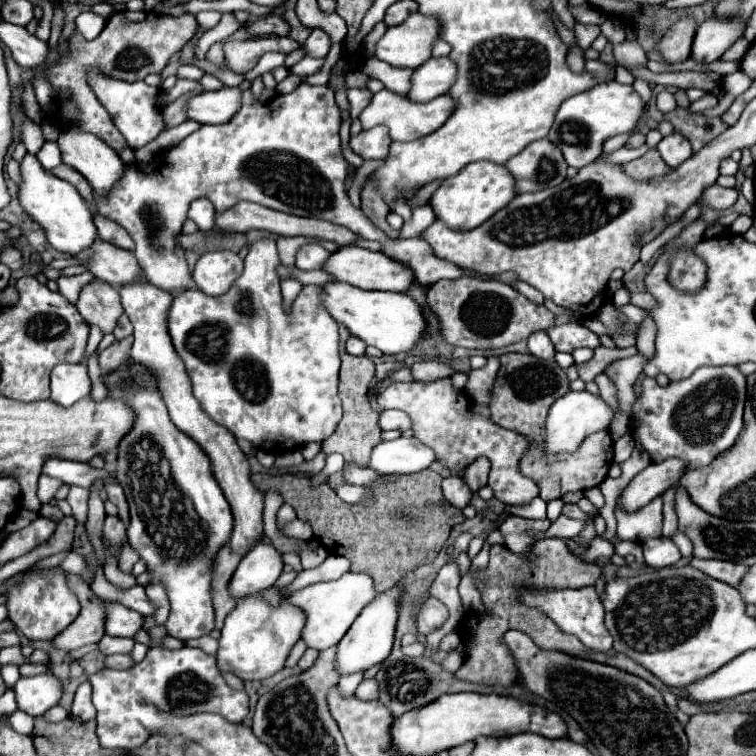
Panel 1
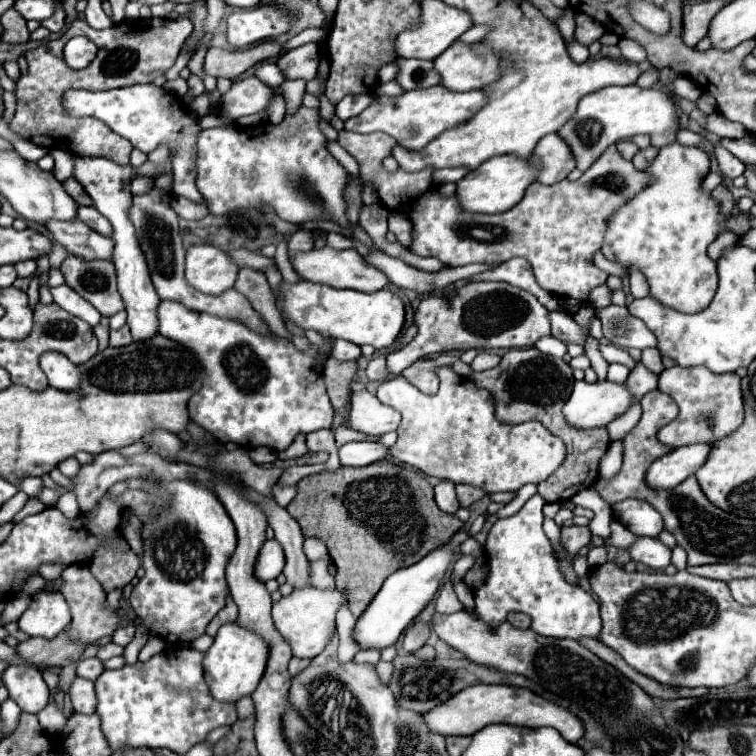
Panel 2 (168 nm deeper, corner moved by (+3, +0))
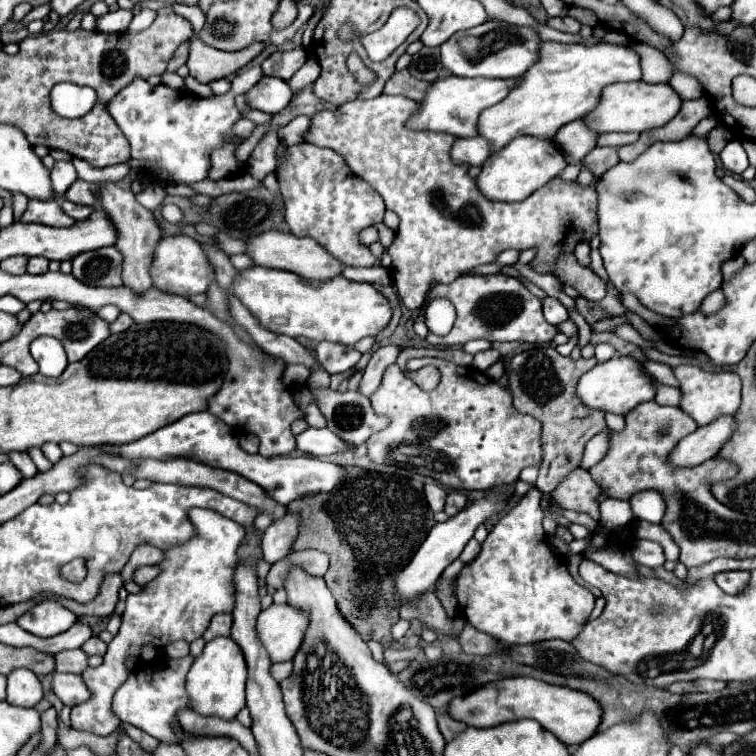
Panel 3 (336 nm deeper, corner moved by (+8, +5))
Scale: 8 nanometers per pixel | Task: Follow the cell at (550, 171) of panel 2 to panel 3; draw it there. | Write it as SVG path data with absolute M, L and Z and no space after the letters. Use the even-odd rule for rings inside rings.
M574 120L560 128L554 136L554 142L562 148L568 162L580 162L590 150L596 148L598 132L590 130L584 120Z

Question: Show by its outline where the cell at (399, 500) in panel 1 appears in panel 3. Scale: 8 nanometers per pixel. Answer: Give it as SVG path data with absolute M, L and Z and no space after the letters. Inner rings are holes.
M346 468L348 476L330 492L306 496L288 504L290 512L300 510L300 536L294 544L294 550L314 548L330 556L330 568L324 574L324 582L332 596L336 598L338 610L350 622L350 626L368 642L376 640L380 644L390 644L394 638L390 628L398 622L400 598L394 588L394 576L406 568L414 552L426 540L430 528L434 526L434 512L424 500L424 488L418 480L394 478L380 472L366 472L362 468Z

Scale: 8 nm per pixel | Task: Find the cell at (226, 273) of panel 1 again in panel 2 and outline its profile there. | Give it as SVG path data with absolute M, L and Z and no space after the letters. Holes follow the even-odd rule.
M193 245L187 251L185 259L185 277L189 285L207 293L219 295L235 285L239 267L235 261L221 249L213 245Z

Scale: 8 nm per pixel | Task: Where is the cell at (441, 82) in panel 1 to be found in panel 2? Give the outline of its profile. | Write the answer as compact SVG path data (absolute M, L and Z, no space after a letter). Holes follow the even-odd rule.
M455 41L449 49L445 49L439 57L435 57L435 71L439 73L441 81L439 85L451 91L471 91L471 89L481 89L483 85L495 81L495 77L499 75L499 57L495 57L491 53L489 45L481 45L481 43L473 43L473 45L465 45Z

